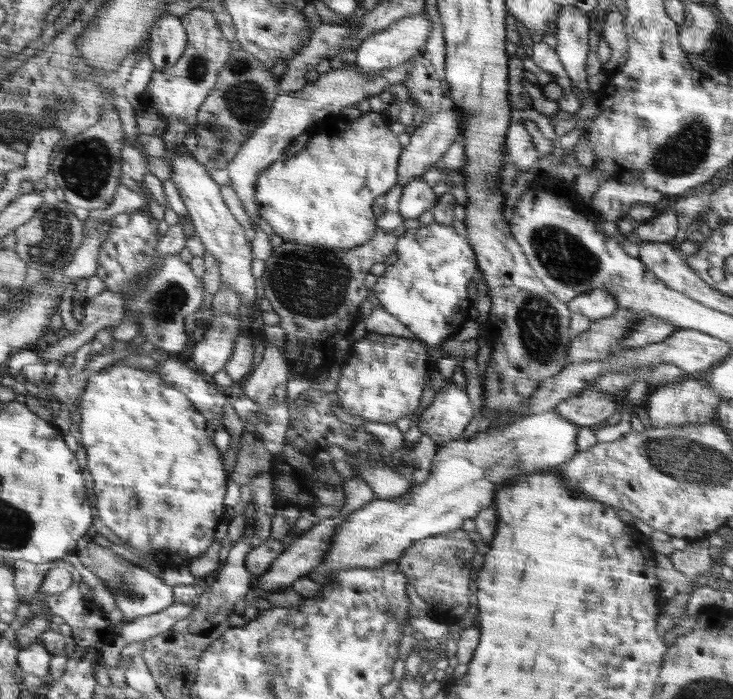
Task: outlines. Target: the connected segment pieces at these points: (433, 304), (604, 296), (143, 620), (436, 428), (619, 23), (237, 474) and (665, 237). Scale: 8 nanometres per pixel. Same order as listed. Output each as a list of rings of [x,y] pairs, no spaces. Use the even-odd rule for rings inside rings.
[[[436,222],[419,228],[410,228],[400,231],[396,244],[397,260],[388,265],[381,276],[378,276],[372,288],[381,308],[405,324],[415,335],[415,338],[434,346],[442,344],[454,337],[462,330],[464,323],[469,320],[472,300],[468,295],[468,284],[478,268],[474,249],[470,248],[466,238],[456,232],[452,226]]]
[[[594,289],[580,294],[567,303],[572,313],[579,313],[590,320],[612,316],[619,309],[616,297],[604,289]]]
[[[200,594],[196,595],[196,600],[190,604],[172,603],[168,608],[160,612],[124,622],[123,628],[117,634],[117,637],[124,638],[127,645],[129,645],[130,643],[144,642],[161,634],[161,632],[166,632],[170,630],[170,627],[174,626],[175,621],[182,620],[194,610],[198,598],[200,598]]]
[[[450,384],[436,392],[432,404],[418,418],[418,425],[422,435],[430,435],[438,450],[442,443],[461,438],[472,416],[472,404],[465,389]]]
[[[617,9],[606,12],[602,37],[608,42],[612,53],[610,60],[605,64],[605,68],[608,72],[613,73],[625,64],[629,48],[624,20]]]
[[[260,440],[244,443],[237,453],[236,465],[230,478],[239,485],[246,485],[262,473],[270,473],[273,456]]]
[[[672,208],[653,219],[635,225],[634,232],[643,241],[666,243],[672,242],[677,232],[676,209]]]

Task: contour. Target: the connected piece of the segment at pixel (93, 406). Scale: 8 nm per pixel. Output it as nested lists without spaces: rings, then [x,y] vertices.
[[[116,362],[114,366],[104,368],[102,372],[96,372],[88,384],[86,390],[80,398],[78,410],[81,414],[82,422],[79,426],[82,434],[82,443],[86,449],[87,468],[89,469],[94,480],[94,492],[96,493],[96,507],[99,513],[99,522],[122,541],[129,544],[132,548],[142,551],[142,553],[151,553],[156,557],[157,561],[163,566],[182,566],[188,565],[194,557],[198,557],[204,553],[212,542],[215,541],[217,527],[221,520],[225,517],[226,507],[224,505],[224,495],[226,494],[226,485],[228,476],[224,471],[224,458],[218,452],[218,448],[214,444],[214,440],[208,436],[206,432],[207,421],[186,398],[186,394],[182,394],[176,388],[170,388],[168,383],[164,382],[156,372],[152,370],[146,371],[140,368],[133,368],[122,362]]]

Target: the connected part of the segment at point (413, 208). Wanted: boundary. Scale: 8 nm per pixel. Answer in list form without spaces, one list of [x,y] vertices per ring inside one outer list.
[[[423,179],[410,181],[403,186],[402,195],[399,200],[400,216],[419,217],[426,210],[430,210],[440,196],[436,196],[434,189],[430,187]]]

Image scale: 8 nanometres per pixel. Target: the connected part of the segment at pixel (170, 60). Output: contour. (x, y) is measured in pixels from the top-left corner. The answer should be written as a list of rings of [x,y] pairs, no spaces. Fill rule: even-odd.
[[[162,16],[153,25],[147,44],[146,54],[154,65],[154,69],[168,69],[175,66],[183,56],[187,46],[187,33],[178,16]]]

